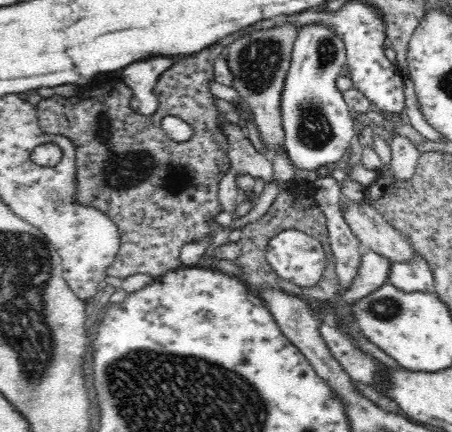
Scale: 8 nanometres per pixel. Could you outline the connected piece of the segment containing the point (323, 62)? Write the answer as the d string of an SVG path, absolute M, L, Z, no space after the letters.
M308 22L298 28L290 55L291 65L281 94L285 150L295 168L315 171L340 160L354 138L353 112L336 87L336 78L345 73L345 44L329 24Z

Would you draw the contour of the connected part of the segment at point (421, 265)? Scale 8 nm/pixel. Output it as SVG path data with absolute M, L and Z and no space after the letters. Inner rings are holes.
M420 256L413 261L406 264L392 263L387 284L406 293L428 291L434 294L434 278L426 259Z

